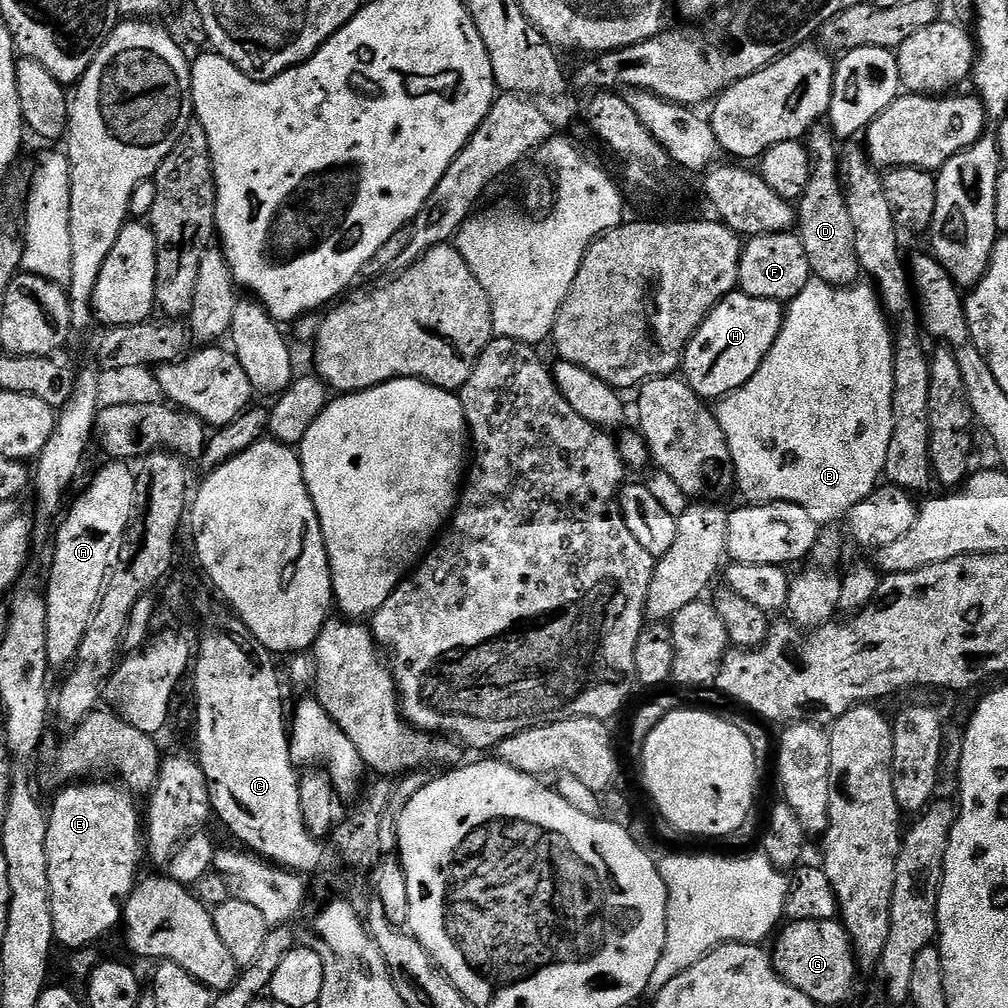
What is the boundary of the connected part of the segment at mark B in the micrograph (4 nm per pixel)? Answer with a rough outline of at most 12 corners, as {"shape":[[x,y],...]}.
{"shape":[[812,278],[714,408],[745,501],[817,526],[878,487],[894,332]]}

